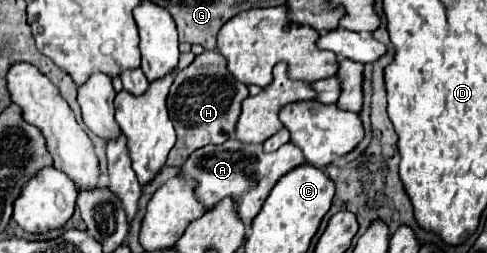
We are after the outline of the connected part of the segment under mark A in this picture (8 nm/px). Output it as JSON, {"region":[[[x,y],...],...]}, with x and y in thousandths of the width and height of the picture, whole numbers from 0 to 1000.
{"region":[[[466,553],[462,569],[450,569],[450,577],[429,569],[425,585],[396,601],[396,617],[376,648],[372,688],[392,696],[409,719],[400,767],[421,806],[421,822],[437,822],[454,783],[474,775],[487,806],[487,830],[503,901],[511,901],[520,854],[528,854],[556,743],[569,727],[569,711],[626,640],[630,632],[622,601],[598,561],[573,585],[569,601],[548,609],[536,569],[499,569],[491,553]]]}

